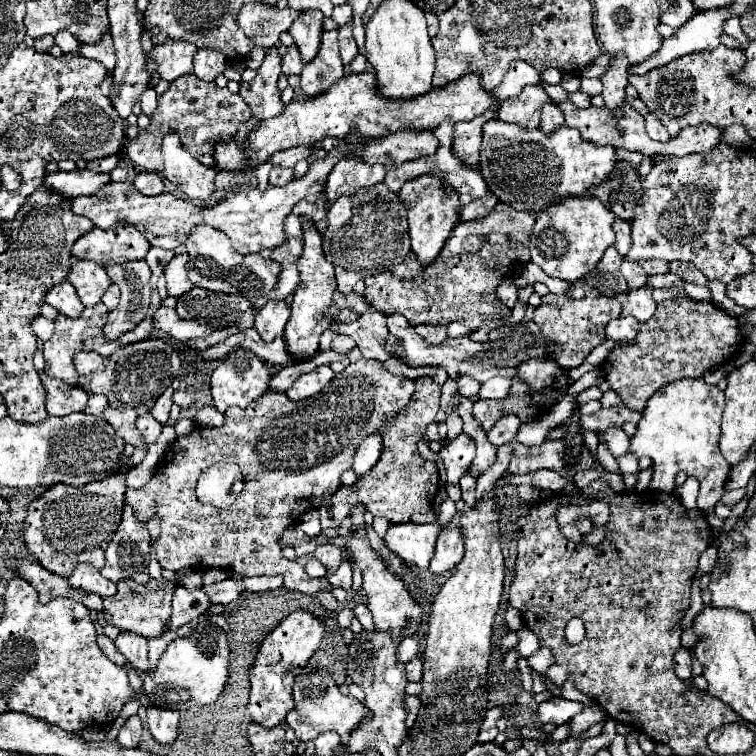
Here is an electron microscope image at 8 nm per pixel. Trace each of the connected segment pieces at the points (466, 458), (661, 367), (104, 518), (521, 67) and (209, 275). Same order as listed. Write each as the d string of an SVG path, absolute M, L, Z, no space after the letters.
M461 432L457 438L451 440L449 446L439 450L439 456L441 456L445 470L447 470L447 482L459 484L459 478L467 472L467 468L473 462L475 442L471 436Z
M655 289L653 297L656 302L655 314L639 324L639 334L631 344L619 344L611 354L609 360L611 364L605 368L605 380L609 386L623 398L625 406L637 412L643 412L647 400L665 384L677 380L677 378L699 378L705 370L727 364L733 354L739 350L743 344L743 334L741 334L741 324L737 318L725 314L719 310L713 302L697 302L687 296L684 290L674 292L671 290Z
M113 474L101 482L91 482L81 488L57 484L33 500L27 510L23 536L39 564L65 578L71 576L75 566L81 562L101 570L105 566L105 548L121 522L125 486L125 474Z
M515 60L509 64L509 70L507 70L503 82L497 88L493 88L491 94L505 100L509 96L519 94L525 84L539 84L539 82L541 82L541 76L531 64L527 64L523 60Z
M201 226L193 228L189 240L185 242L185 252L191 256L189 260L189 280L193 280L195 286L209 288L213 292L225 292L225 294L241 294L249 296L249 300L267 296L275 290L275 284L279 280L281 264L263 258L261 254L239 254L233 250L231 240L215 230L213 226Z

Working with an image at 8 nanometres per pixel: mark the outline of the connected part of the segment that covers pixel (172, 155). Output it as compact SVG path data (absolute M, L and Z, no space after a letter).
M169 134L163 140L163 158L165 158L165 178L173 182L183 194L187 194L193 200L207 200L213 194L213 176L217 174L215 168L205 168L199 160L195 160L185 148L181 148L181 142L177 140L177 134Z

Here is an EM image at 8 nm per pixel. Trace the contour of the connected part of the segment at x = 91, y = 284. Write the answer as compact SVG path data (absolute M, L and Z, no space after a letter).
M79 260L75 266L71 266L67 280L77 290L77 296L83 302L83 306L93 306L101 302L101 296L111 286L105 268L89 260Z

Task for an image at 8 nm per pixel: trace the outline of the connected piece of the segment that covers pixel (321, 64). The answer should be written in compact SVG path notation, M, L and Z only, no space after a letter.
M337 30L323 32L321 48L317 56L303 66L301 90L305 96L317 96L343 76L345 76L345 70L343 70L343 60L339 56Z

